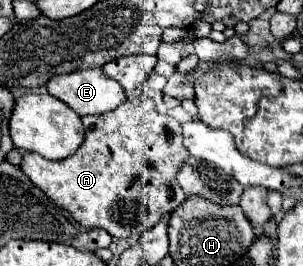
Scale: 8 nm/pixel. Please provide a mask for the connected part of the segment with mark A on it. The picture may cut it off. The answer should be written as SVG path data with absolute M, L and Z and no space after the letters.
M127 97L125 103L113 111L101 115L81 117L85 123L85 141L75 155L63 161L47 161L39 153L27 153L21 163L21 171L39 187L53 203L67 209L73 219L85 229L105 229L111 237L127 239L129 235L141 235L153 227L157 219L173 213L185 199L185 191L177 183L177 173L189 159L189 151L183 145L181 125L165 115L159 115L151 97Z

